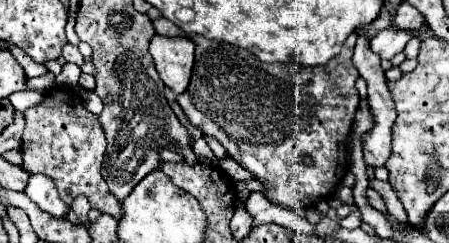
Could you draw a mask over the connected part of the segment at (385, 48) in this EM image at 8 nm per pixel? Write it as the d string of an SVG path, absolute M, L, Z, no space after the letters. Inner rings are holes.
M426 24L420 31L406 31L396 29L396 27L388 27L384 31L380 31L372 41L370 47L374 53L378 53L382 59L392 59L396 53L400 53L404 49L404 45L413 37L417 36L420 32L429 29Z

